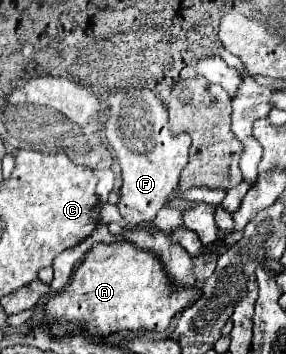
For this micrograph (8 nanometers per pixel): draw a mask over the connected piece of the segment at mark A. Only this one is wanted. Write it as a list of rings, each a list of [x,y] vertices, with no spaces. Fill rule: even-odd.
[[[130,241],[94,245],[84,261],[74,269],[70,283],[46,299],[46,313],[62,313],[58,327],[82,327],[92,337],[108,337],[120,331],[164,333],[170,319],[198,299],[196,287],[166,287],[162,263],[154,253],[136,249]]]

